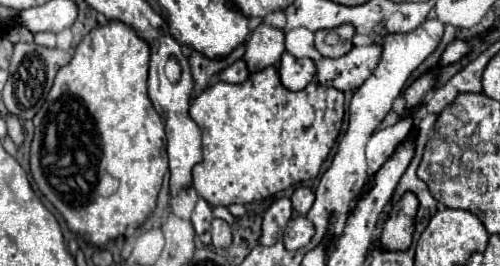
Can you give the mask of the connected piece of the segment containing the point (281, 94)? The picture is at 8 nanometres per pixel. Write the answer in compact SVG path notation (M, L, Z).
M275 66L251 74L243 84L229 84L221 80L215 82L203 90L189 108L189 116L197 122L203 134L203 160L193 168L193 186L197 194L209 204L247 204L269 198L281 190L287 190L289 186L315 178L339 136L343 114L343 92L321 84L291 92L281 86Z

